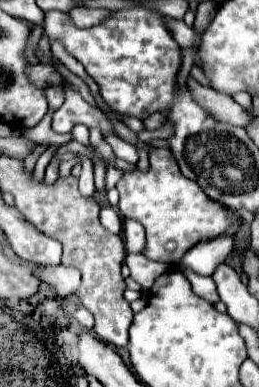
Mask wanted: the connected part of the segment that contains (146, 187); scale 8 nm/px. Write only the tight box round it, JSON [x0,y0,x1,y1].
[116,147,242,265]

